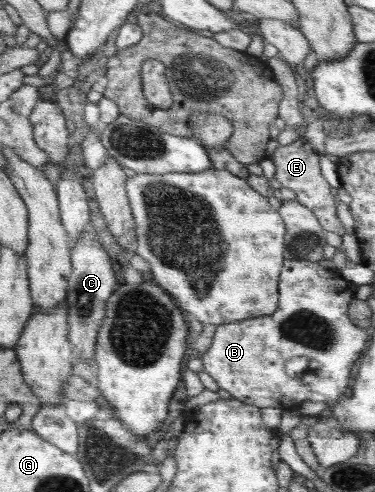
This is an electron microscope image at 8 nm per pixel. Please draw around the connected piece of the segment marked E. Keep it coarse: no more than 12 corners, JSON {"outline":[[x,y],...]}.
{"outline":[[306,138],[279,146],[275,178],[327,232],[346,233]]}

